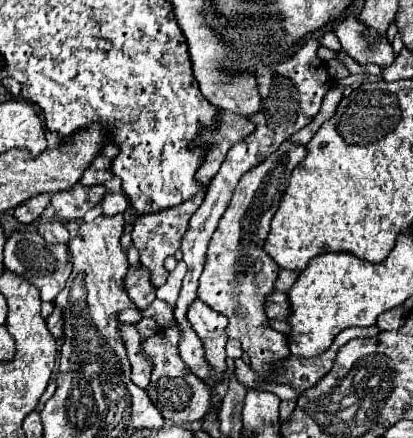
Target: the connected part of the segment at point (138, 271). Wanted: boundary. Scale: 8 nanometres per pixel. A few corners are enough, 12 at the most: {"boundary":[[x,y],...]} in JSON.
{"boundary":[[130,267],[125,291],[139,311],[155,299],[151,273]]}

